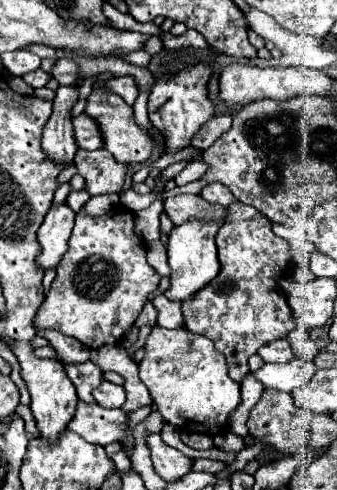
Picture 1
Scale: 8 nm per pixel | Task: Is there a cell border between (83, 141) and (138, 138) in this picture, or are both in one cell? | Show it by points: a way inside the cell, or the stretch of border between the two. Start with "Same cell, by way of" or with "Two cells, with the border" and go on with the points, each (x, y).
Two cells, with the border (85, 113), (89, 114), (90, 116), (93, 116), (94, 120), (96, 120), (96, 122), (100, 125), (100, 130), (103, 132), (104, 147)

